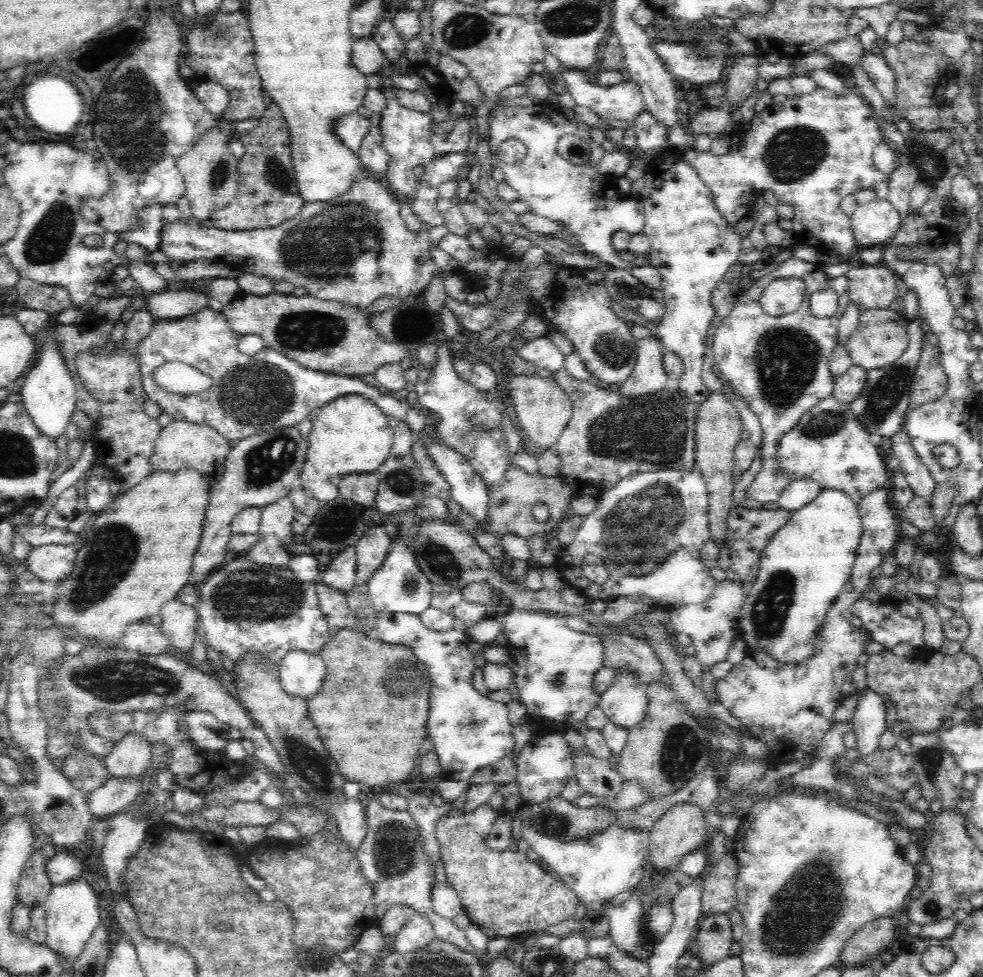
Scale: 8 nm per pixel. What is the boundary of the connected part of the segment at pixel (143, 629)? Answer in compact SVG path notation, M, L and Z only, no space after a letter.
M149 620L128 626L120 645L126 651L148 656L168 653L170 649L168 637L163 630L154 627Z

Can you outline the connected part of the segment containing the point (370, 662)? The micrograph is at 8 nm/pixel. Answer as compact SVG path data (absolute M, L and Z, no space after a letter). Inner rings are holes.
M356 628L342 629L336 632L334 636L328 639L328 642L324 644L322 650L320 650L320 658L326 662L326 680L324 680L324 688L308 702L308 716L310 720L314 722L314 726L318 728L320 732L320 740L324 742L328 754L338 762L340 766L340 772L345 780L352 782L360 782L365 789L370 789L372 786L391 786L398 782L414 782L416 777L414 776L414 762L417 761L418 748L420 748L420 742L422 738L426 736L426 722L428 722L428 692L431 690L431 679L427 674L427 667L424 663L418 660L418 657L412 652L412 649L402 644L388 644L378 639L370 638L369 634L363 633Z

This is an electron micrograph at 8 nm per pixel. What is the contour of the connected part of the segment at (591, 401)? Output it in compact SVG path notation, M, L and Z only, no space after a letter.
M564 366L557 370L554 379L573 402L572 416L554 448L560 458L560 468L556 472L556 478L568 490L570 497L578 498L588 494L598 499L604 492L614 488L621 479L627 478L632 473L658 472L666 467L680 469L680 471L693 471L695 424L700 404L679 390L676 382L668 380L666 386L654 394L631 396L631 394L622 394L615 387L602 389L586 380L575 379L567 373Z

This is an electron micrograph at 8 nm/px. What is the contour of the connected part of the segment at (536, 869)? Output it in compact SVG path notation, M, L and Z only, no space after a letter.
M488 803L482 804L468 816L445 816L438 820L436 826L437 839L441 848L441 862L446 873L446 880L449 885L458 893L463 909L476 925L481 928L493 930L496 937L519 938L536 931L543 931L548 926L560 924L564 920L574 917L576 906L580 904L578 895L568 888L554 874L545 873L542 867L528 859L518 851L504 852L492 851L486 847L486 834L500 815L494 807Z

